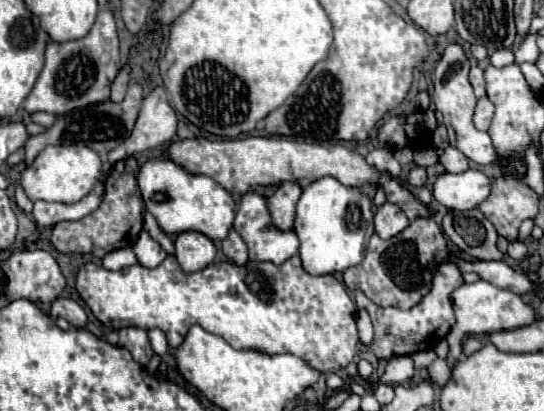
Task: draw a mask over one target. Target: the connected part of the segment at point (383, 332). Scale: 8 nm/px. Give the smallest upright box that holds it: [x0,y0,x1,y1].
[354,262,464,360]

